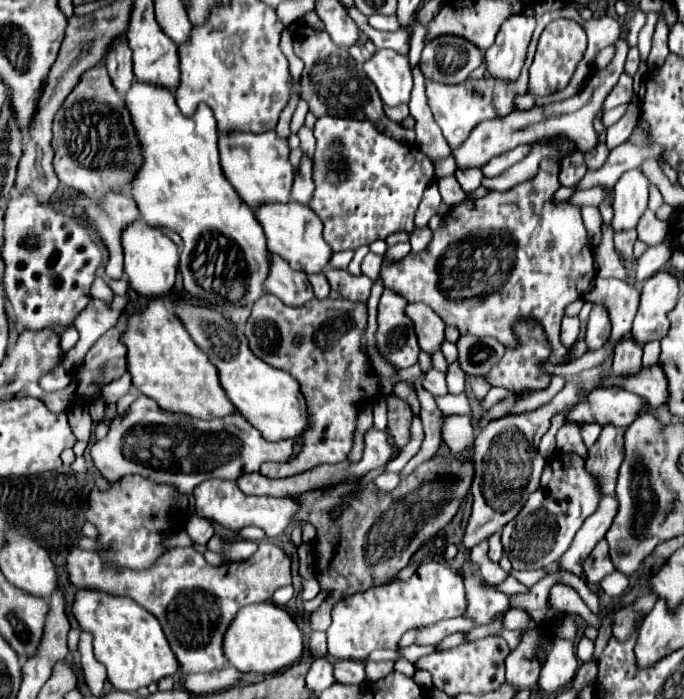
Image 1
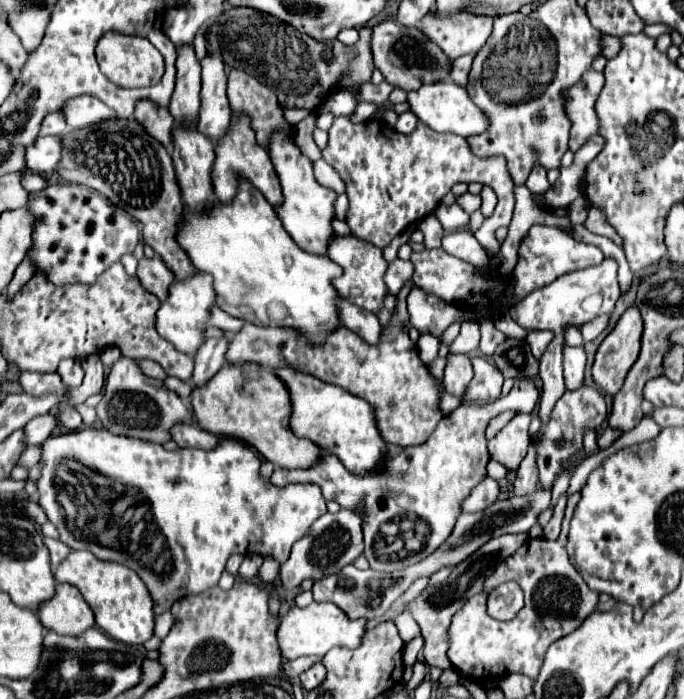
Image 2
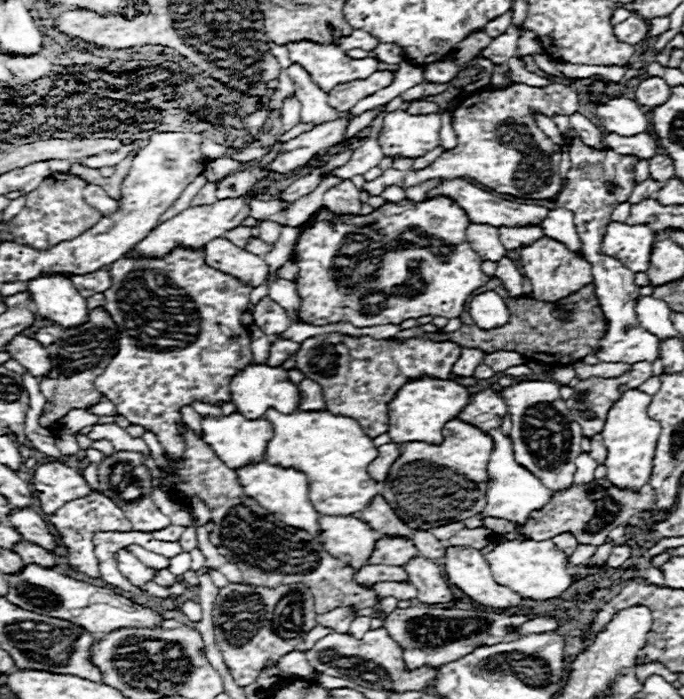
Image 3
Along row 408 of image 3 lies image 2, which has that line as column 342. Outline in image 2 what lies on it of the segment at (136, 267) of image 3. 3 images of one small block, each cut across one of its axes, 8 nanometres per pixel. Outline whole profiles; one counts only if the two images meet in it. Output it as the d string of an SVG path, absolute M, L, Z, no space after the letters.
M346 116L334 118L330 128L328 146L322 150L324 160L338 170L346 182L346 194L350 200L348 226L352 234L378 248L390 244L390 240L402 234L410 224L432 214L444 194L458 182L482 182L490 186L497 196L494 214L484 220L482 228L474 234L488 258L496 256L500 242L494 232L500 226L508 226L514 210L514 183L507 169L504 156L480 158L472 154L466 138L454 134L436 134L432 128L418 124L412 134L400 134L384 120L370 120L364 124L352 124Z

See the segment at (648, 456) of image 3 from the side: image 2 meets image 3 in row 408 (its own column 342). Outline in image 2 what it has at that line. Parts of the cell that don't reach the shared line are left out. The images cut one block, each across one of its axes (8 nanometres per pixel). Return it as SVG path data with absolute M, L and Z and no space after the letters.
M312 602L306 608L290 608L290 612L280 620L278 626L278 646L286 660L294 660L300 656L318 656L322 658L330 648L344 646L344 648L356 648L362 642L362 636L366 634L366 620L350 620L344 610L340 610L332 602Z

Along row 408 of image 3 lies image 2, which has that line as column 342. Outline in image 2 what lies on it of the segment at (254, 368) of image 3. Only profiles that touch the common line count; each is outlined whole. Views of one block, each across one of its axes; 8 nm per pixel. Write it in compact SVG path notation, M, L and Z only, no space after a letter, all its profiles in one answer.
M340 236L330 242L328 258L344 268L342 278L336 278L336 282L334 282L334 286L338 288L340 296L344 300L348 300L368 312L378 312L384 308L384 300L388 294L388 288L384 282L384 272L388 268L388 262L384 260L380 248L360 240L356 236Z

